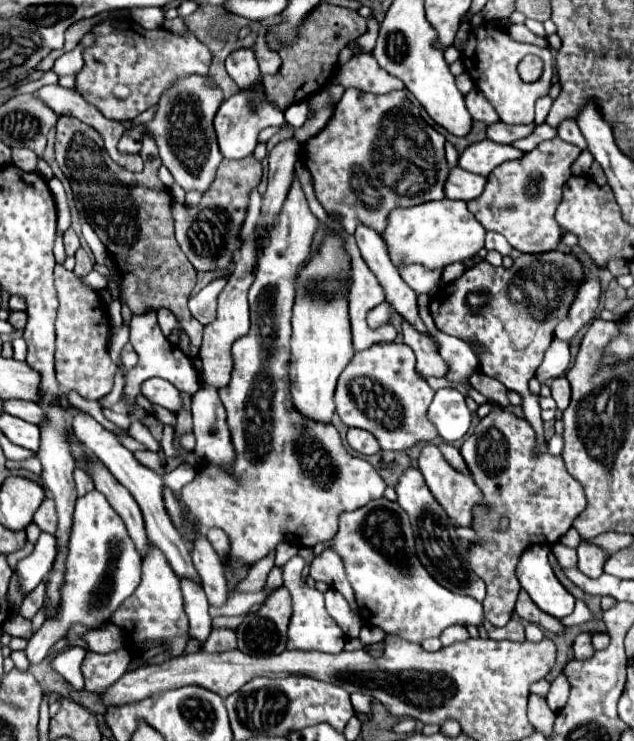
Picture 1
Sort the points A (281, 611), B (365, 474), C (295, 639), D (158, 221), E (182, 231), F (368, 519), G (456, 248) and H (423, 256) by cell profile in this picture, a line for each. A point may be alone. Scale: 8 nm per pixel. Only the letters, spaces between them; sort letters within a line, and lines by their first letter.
A
B
C
D
E
F
G H

